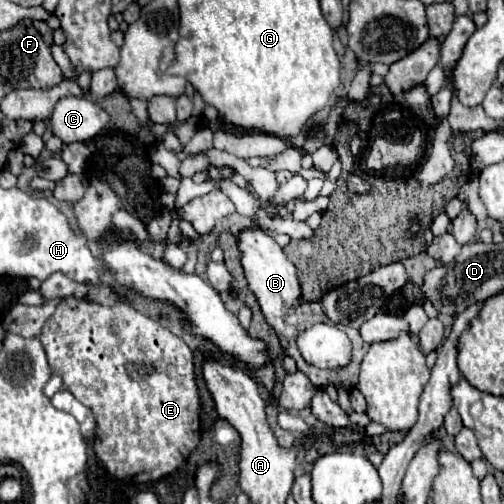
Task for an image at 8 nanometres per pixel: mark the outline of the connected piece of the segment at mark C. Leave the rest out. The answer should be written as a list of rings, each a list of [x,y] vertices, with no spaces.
[[[70,96],[54,104],[48,124],[54,136],[58,136],[64,144],[72,144],[94,138],[108,120],[108,114],[96,102]]]

